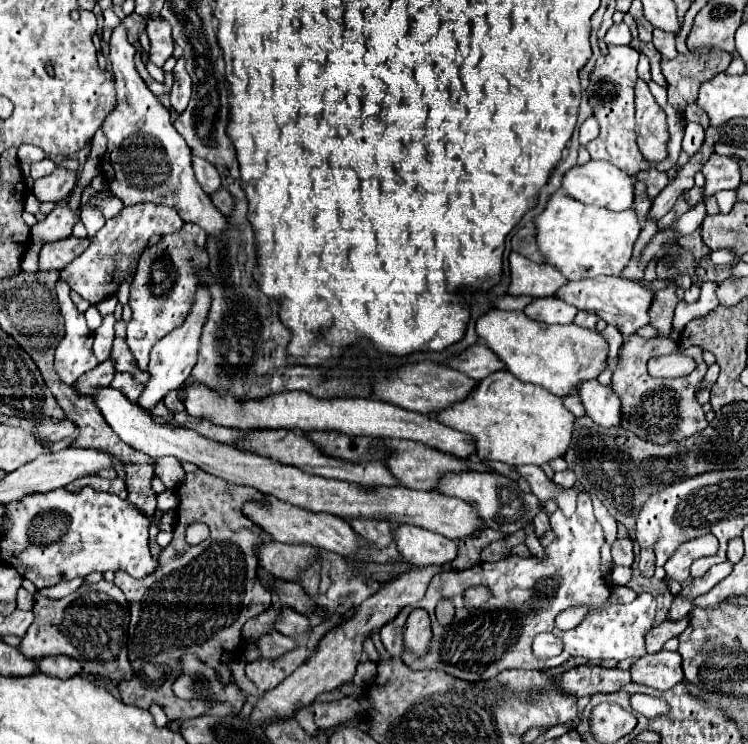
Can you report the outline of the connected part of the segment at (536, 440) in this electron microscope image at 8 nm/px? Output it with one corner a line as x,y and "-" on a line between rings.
498,371
486,379
482,379
476,387
476,391
470,393
470,397
462,403
456,403
454,407
444,409
442,413
434,415
440,423
462,431
462,433
470,433
472,437
476,437
476,445
478,445
478,457
486,459
486,461
502,461
508,465
544,465
552,459
564,457
566,451
570,449
572,443
572,433
574,433
574,423
576,417
564,407
560,397
554,397
552,393
548,393
546,389
538,387
538,385
530,385
530,383
522,383
518,381
510,371

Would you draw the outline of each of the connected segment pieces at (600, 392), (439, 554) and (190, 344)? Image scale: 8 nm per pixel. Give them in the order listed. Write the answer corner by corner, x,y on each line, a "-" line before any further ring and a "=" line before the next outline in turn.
586,381
580,385
578,391
584,409
592,421
596,421
600,427
614,427
622,421
622,407
618,395
614,395
612,389
600,385
598,381
=
400,525
394,529
394,541
404,555
404,561
416,567
448,565
458,555
456,541
412,525
=
198,283
198,289
196,289
196,297
194,297
194,303
192,303
192,309
190,309
190,315
186,315
182,327
174,329
170,335
166,335
162,341
158,341
150,353
150,365
148,365
148,373
150,373
150,379
148,383
144,385
144,391
142,391
142,399
136,401
138,407
144,407
146,411
152,411
168,391
172,389
180,389
188,377
190,377
190,371
196,363
196,357
198,357
198,347
200,347
200,331
202,331
202,325
206,321
206,315
208,315
208,309
210,309
210,291
206,285

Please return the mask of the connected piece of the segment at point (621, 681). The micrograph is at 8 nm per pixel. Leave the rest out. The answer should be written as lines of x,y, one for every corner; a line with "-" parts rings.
584,665
566,671
558,677
564,693
576,697
592,697
594,693
614,693
630,683
630,671
624,669
604,669
596,665

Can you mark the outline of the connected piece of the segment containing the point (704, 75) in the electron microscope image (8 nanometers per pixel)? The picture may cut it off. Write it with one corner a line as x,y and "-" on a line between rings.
716,47
710,51
688,51
686,55
678,53
674,59
662,59
662,75
670,83
668,103
680,109
694,103
702,81
726,71
730,61
732,55
718,51

